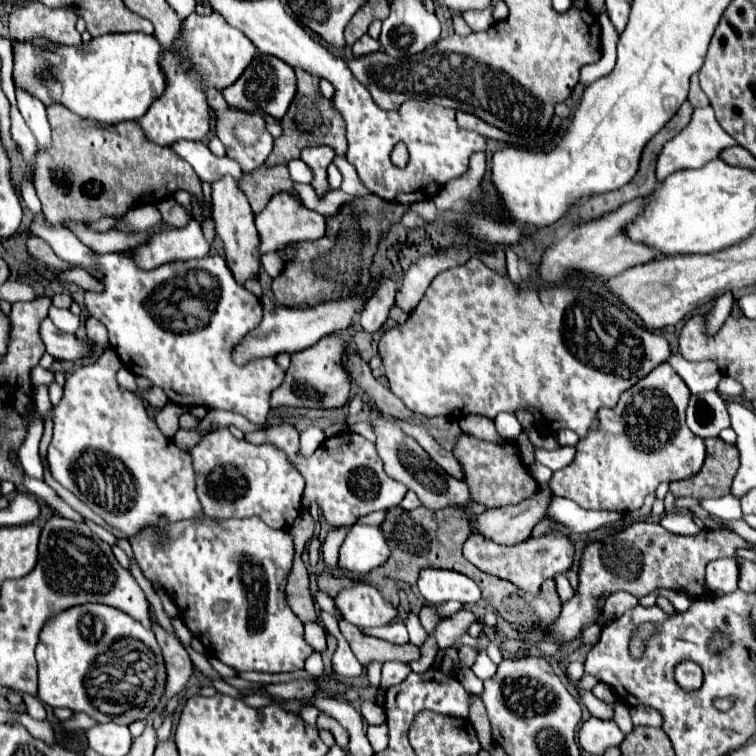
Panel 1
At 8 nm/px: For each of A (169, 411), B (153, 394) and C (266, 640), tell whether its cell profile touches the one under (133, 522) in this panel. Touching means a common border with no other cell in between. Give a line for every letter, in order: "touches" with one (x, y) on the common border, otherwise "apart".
A: touches (160, 430)
B: touches (142, 398)
C: touches (168, 519)

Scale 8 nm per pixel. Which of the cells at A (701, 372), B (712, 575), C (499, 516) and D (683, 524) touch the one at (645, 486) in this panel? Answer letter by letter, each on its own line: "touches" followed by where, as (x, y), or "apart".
A: touches (680, 377)
B: apart
C: touches (549, 489)
D: apart

